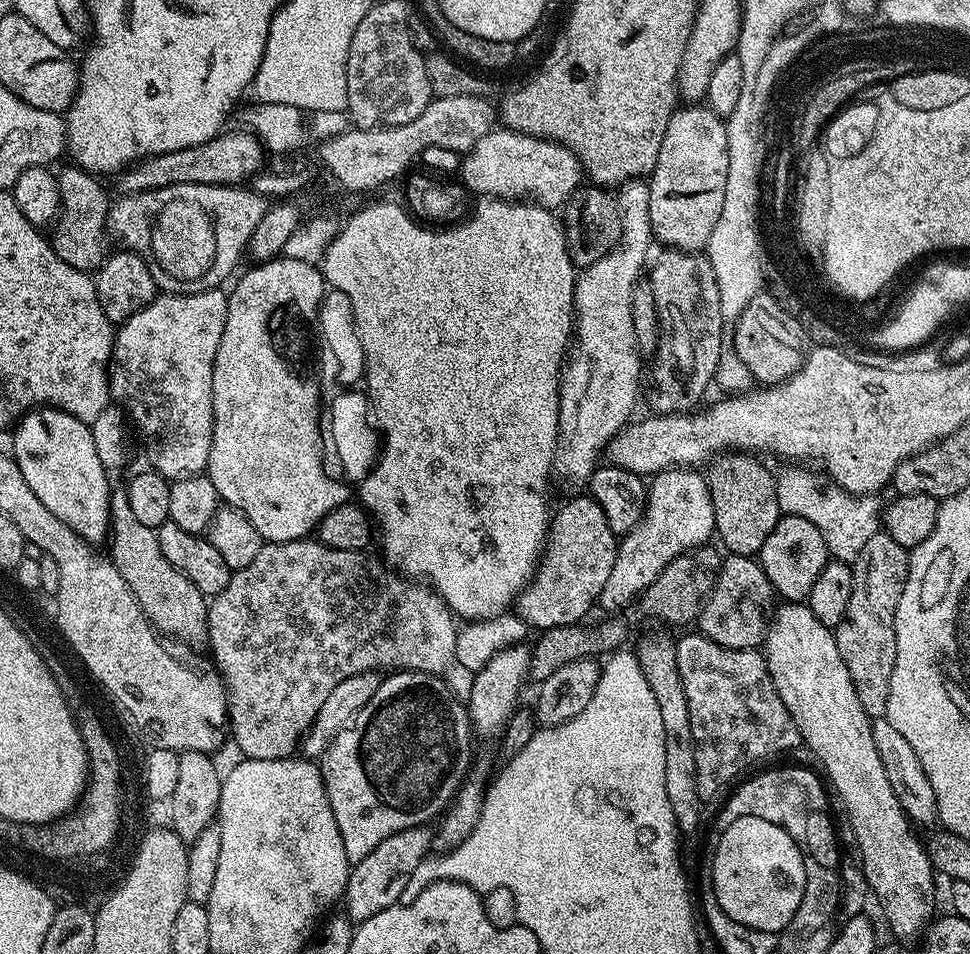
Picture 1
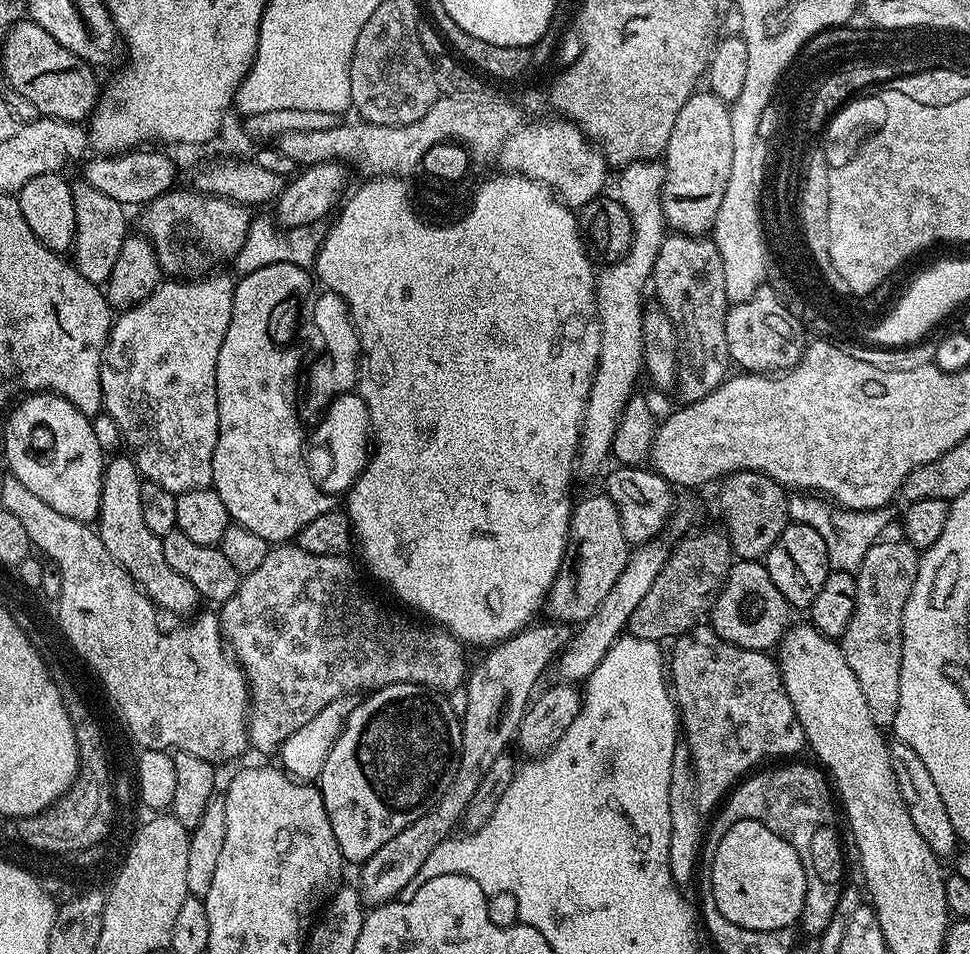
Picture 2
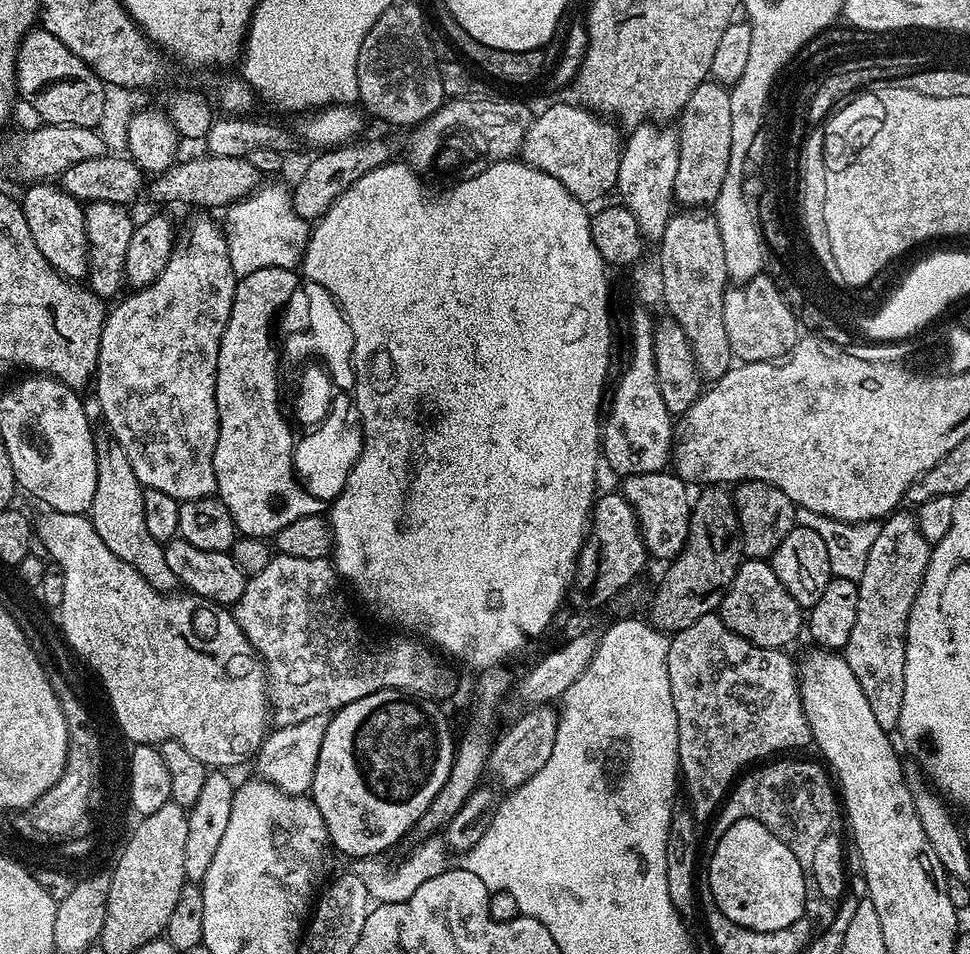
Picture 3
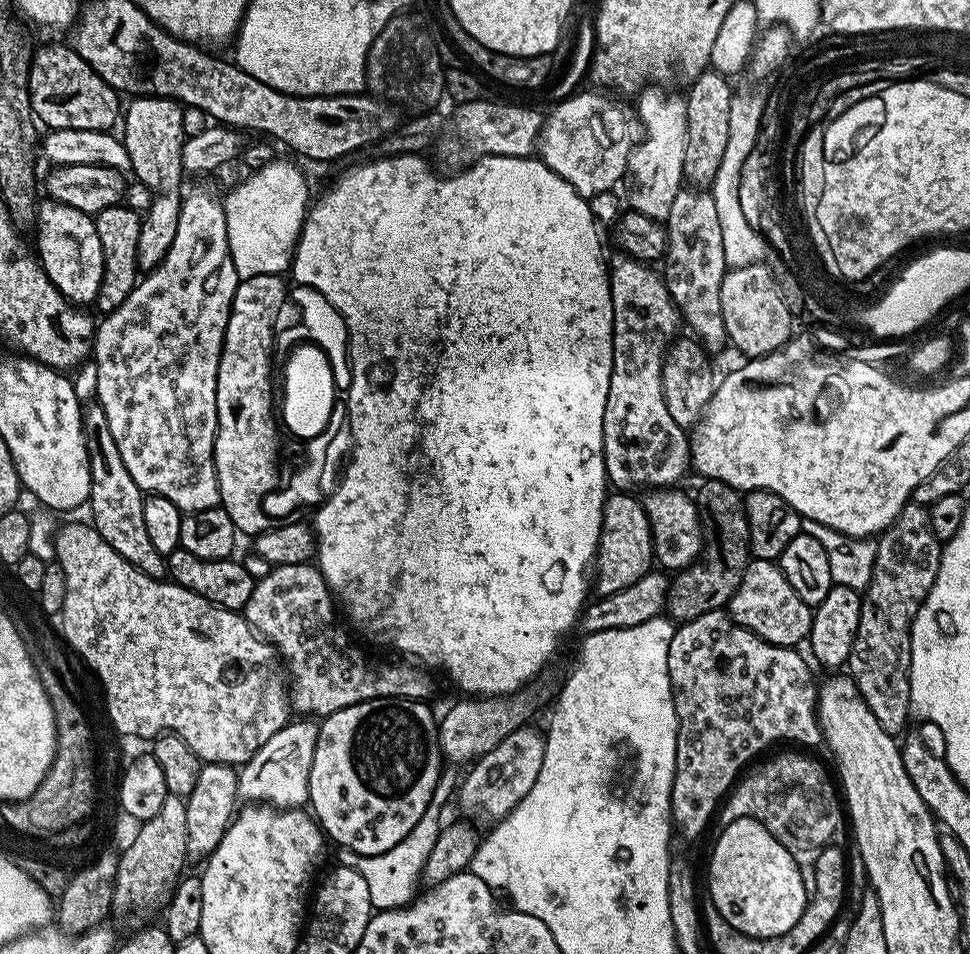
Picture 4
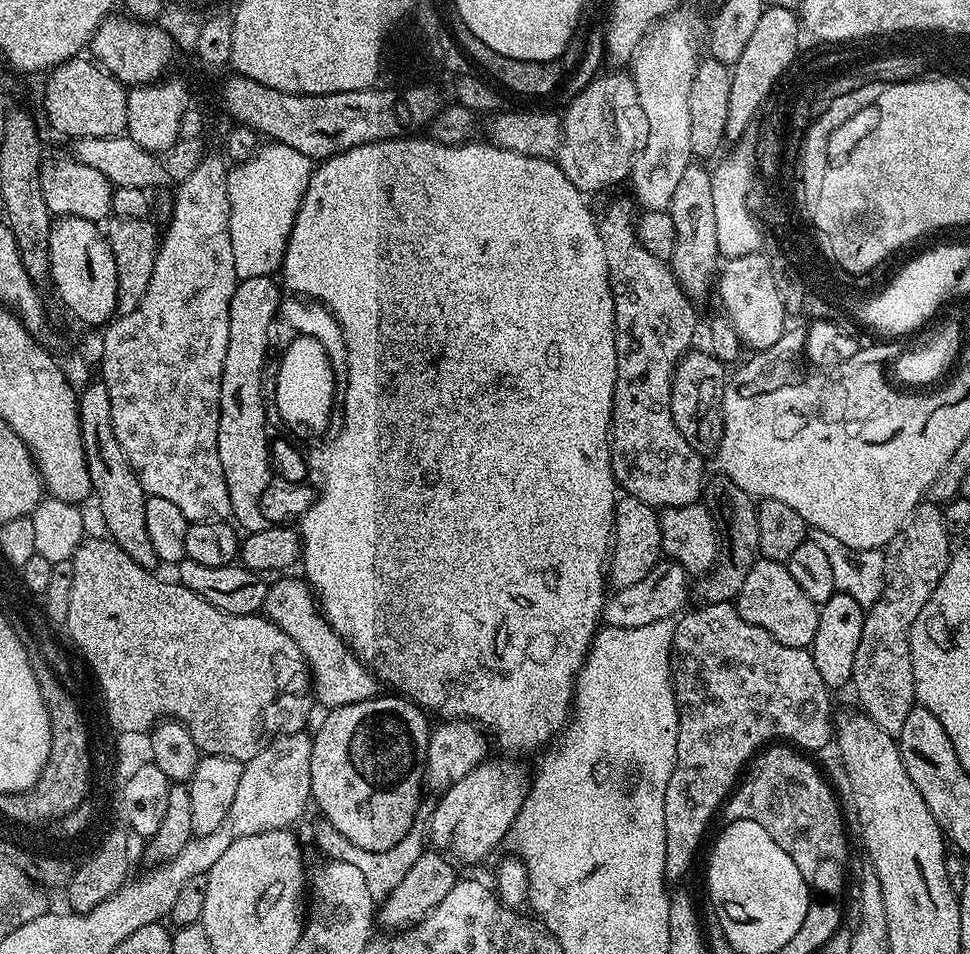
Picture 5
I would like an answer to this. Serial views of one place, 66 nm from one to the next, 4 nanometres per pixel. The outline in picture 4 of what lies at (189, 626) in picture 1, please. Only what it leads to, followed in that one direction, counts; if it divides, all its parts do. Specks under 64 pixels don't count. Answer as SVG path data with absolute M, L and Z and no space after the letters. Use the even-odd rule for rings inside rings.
M99 402L83 409L84 437L86 438L86 450L90 454L90 494L88 504L92 508L90 523L92 527L126 558L142 574L163 577L166 572L166 558L154 550L150 537L146 531L146 522L142 518L142 506L145 493L130 478L130 470L126 470L126 462L122 462L122 454L118 454L118 445L114 443L114 434L110 434L110 422L106 419L106 410L102 410Z

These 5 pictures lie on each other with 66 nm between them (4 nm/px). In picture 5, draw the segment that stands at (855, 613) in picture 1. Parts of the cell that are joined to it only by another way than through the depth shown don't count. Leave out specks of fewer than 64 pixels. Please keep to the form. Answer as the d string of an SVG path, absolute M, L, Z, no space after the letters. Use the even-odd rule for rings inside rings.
M921 502L912 513L912 519L905 524L903 530L883 549L884 553L884 589L877 600L865 611L862 639L858 642L858 654L854 654L854 670L852 671L851 691L856 691L860 699L863 715L871 718L886 734L899 737L902 725L906 722L906 714L917 707L916 699L916 666L910 650L910 634L916 626L916 619L930 602L932 592L940 584L942 574L946 574L948 561L954 551L953 541L948 529L944 527L944 514L941 505Z

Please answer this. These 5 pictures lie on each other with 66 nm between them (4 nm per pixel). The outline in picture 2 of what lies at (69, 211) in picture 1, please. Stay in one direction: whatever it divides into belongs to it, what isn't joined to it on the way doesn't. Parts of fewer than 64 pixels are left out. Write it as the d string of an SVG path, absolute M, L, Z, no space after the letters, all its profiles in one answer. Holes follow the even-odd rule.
M83 182L72 184L74 194L74 222L76 223L76 243L72 245L71 255L76 255L74 266L90 282L107 285L114 262L118 262L118 253L122 251L122 242L130 234L128 220L124 217L125 205L114 202L110 194L94 190L94 186Z

